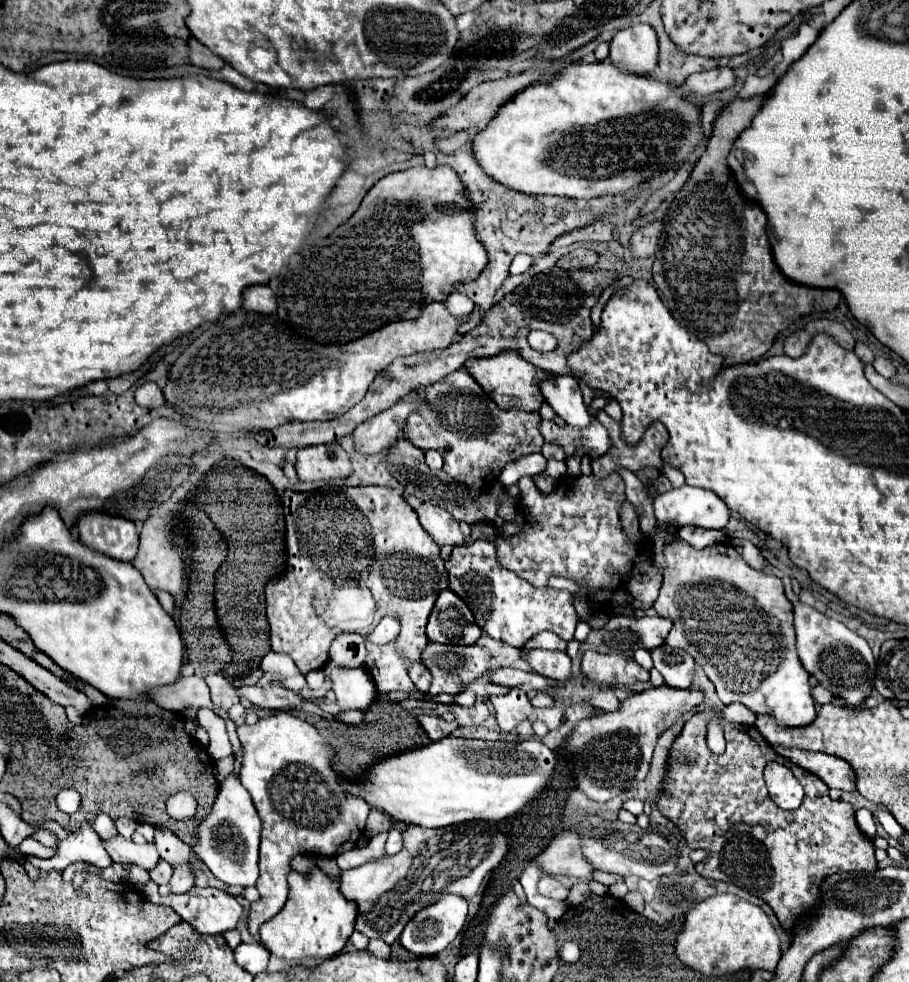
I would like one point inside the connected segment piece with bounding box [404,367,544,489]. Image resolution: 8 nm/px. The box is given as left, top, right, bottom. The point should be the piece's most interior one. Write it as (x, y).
(476, 439)

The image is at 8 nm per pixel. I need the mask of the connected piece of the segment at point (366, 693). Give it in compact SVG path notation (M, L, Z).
M328 663L324 669L330 669L340 713L366 711L374 703L378 691L366 669L344 669L334 663Z

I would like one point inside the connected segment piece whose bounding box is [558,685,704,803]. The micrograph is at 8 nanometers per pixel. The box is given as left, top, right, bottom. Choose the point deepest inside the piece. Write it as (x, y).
(608, 750)

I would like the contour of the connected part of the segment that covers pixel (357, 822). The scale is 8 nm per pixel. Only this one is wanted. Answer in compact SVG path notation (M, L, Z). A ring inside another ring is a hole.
M278 711L274 715L262 717L256 725L240 725L238 737L244 745L244 761L240 769L242 785L252 795L254 807L262 819L262 843L260 843L260 879L256 887L260 885L262 899L252 903L250 915L248 915L248 929L258 939L258 927L272 919L286 903L288 899L288 873L292 871L290 861L296 855L308 855L308 857L336 857L344 851L356 847L358 839L364 835L366 819L370 813L370 805L364 803L364 799L350 795L342 789L338 783L338 777L332 769L334 751L324 741L324 737L304 719L294 717L286 711Z

